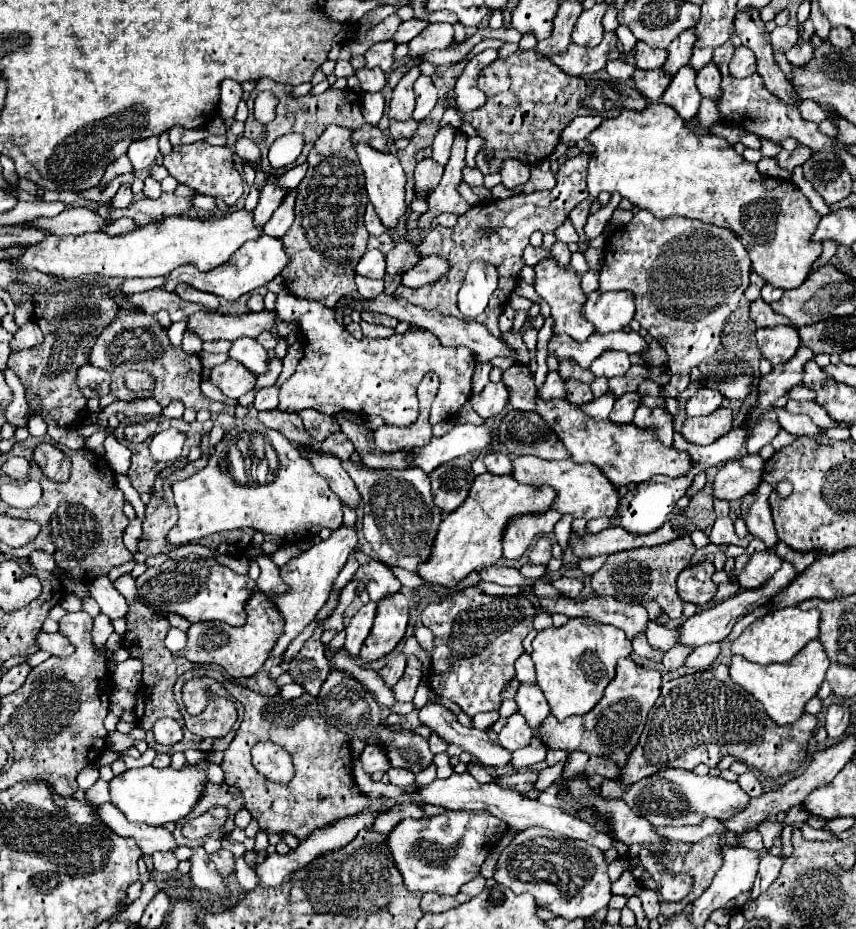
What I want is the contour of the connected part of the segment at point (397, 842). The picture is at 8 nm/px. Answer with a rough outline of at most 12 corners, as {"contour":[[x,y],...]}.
{"contour":[[494,815],[404,819],[388,837],[408,891],[456,895],[506,833]]}

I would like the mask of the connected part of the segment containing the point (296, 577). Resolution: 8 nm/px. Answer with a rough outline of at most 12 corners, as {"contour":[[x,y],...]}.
{"contour":[[340,525],[290,559],[280,575],[290,593],[272,597],[284,615],[272,655],[326,603],[334,579],[358,543]]}

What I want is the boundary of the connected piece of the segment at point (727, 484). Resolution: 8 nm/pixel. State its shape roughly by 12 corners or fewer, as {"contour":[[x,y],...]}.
{"contour":[[760,455],[726,461],[714,497],[738,501],[754,493],[764,473]]}

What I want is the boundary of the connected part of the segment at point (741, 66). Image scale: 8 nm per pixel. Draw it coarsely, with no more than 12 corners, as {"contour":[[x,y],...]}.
{"contour":[[736,47],[730,61],[732,77],[756,73],[754,53]]}

